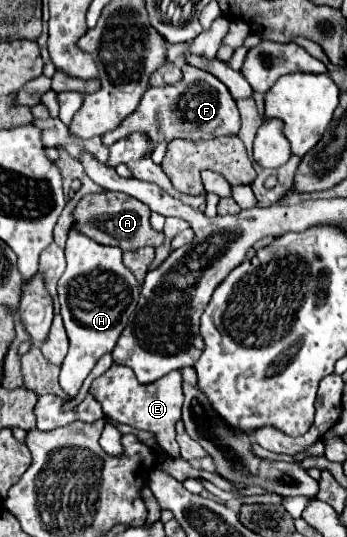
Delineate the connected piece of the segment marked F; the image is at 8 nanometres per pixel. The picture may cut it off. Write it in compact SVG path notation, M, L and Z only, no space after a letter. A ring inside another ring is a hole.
M182 65L182 81L170 87L150 87L136 107L134 115L128 115L114 131L106 133L102 141L106 145L116 143L122 137L128 137L134 131L146 133L154 137L154 143L172 141L172 139L210 139L226 133L238 133L240 113L236 109L236 101L232 99L228 87L210 75L204 69Z

